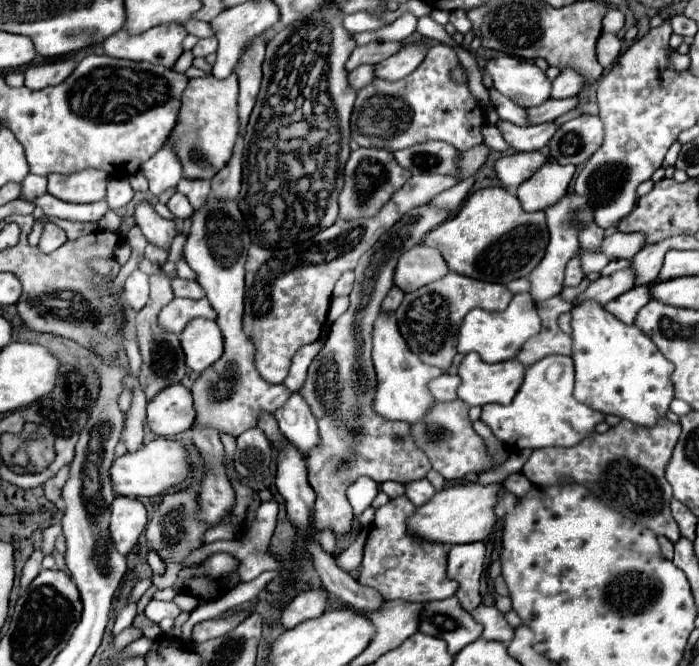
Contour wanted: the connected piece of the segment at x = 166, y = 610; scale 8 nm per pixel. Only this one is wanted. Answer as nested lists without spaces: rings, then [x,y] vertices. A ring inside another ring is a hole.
[[[151,600],[145,608],[145,616],[153,622],[161,622],[167,616],[179,616],[179,608],[173,602],[161,602],[161,600]]]

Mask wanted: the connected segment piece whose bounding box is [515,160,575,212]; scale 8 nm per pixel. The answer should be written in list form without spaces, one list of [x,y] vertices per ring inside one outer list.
[[[553,160],[545,162],[541,170],[537,170],[527,182],[517,186],[515,190],[519,202],[523,204],[523,210],[535,212],[553,206],[553,202],[557,202],[567,192],[573,174],[575,174],[573,164],[561,166]]]

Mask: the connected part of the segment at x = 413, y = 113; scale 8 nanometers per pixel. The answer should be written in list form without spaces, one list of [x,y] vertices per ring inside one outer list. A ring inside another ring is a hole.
[[[437,44],[429,48],[425,60],[407,78],[397,82],[373,80],[367,84],[357,94],[353,106],[351,138],[359,146],[385,148],[389,152],[427,140],[443,140],[457,150],[469,150],[475,144],[481,144],[481,126],[487,124],[487,120],[483,118],[483,108],[471,96],[467,84],[459,84],[451,78],[451,70],[455,66],[459,66],[455,50],[447,44]]]

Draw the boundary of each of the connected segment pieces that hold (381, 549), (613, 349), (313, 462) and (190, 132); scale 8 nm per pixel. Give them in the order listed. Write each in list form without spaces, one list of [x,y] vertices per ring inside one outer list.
[[[397,496],[393,500],[389,500],[385,506],[381,506],[379,510],[375,510],[375,520],[371,524],[371,532],[365,544],[365,556],[363,556],[363,564],[361,564],[361,574],[359,574],[359,582],[363,586],[371,586],[375,588],[383,600],[407,600],[407,602],[429,602],[429,600],[443,600],[455,594],[457,590],[457,582],[449,580],[445,574],[447,568],[447,548],[443,544],[433,544],[433,542],[425,542],[425,540],[417,540],[407,536],[405,532],[405,520],[415,512],[413,502],[409,502],[407,496]]]
[[[581,302],[581,306],[571,308],[571,328],[573,328],[573,362],[575,362],[575,400],[587,404],[603,414],[615,414],[619,418],[631,420],[639,426],[653,426],[665,416],[673,400],[671,372],[673,364],[653,346],[653,340],[637,326],[627,326],[619,322],[613,314],[597,306],[597,302]]]
[[[419,206],[405,214],[373,244],[371,250],[359,258],[351,304],[347,312],[331,324],[325,346],[311,362],[307,380],[299,390],[319,424],[319,444],[307,454],[309,484],[315,490],[313,526],[317,532],[327,528],[337,536],[351,532],[355,516],[345,492],[359,476],[369,476],[375,482],[409,482],[425,478],[431,470],[429,458],[417,450],[409,436],[409,424],[389,422],[379,418],[373,410],[377,378],[371,360],[371,330],[377,314],[381,312],[381,302],[393,286],[393,272],[399,256],[419,244],[425,234],[439,226],[447,216],[447,212]]]
[[[237,74],[229,78],[191,78],[183,92],[183,106],[179,112],[177,126],[171,132],[173,142],[177,142],[177,156],[183,164],[185,178],[213,178],[221,166],[231,158],[233,144],[237,140],[237,94],[239,82]]]

